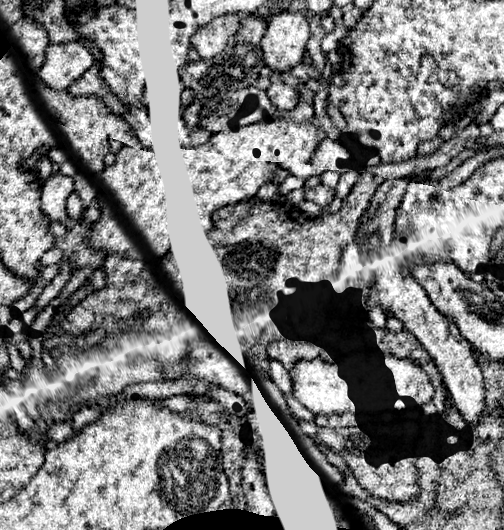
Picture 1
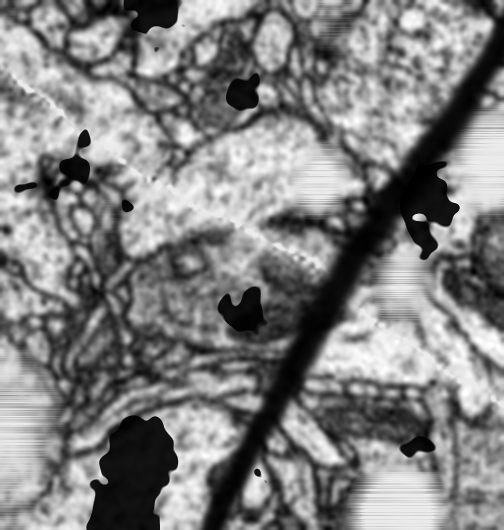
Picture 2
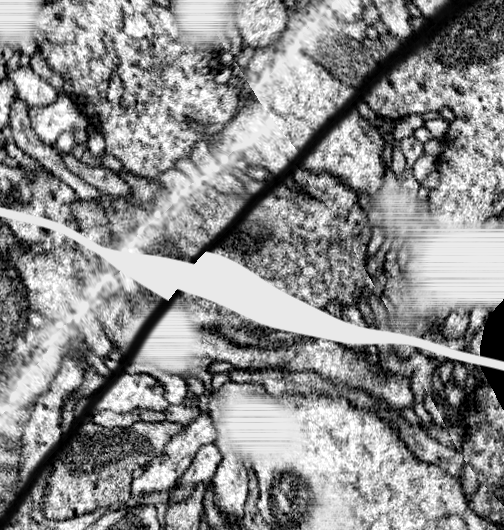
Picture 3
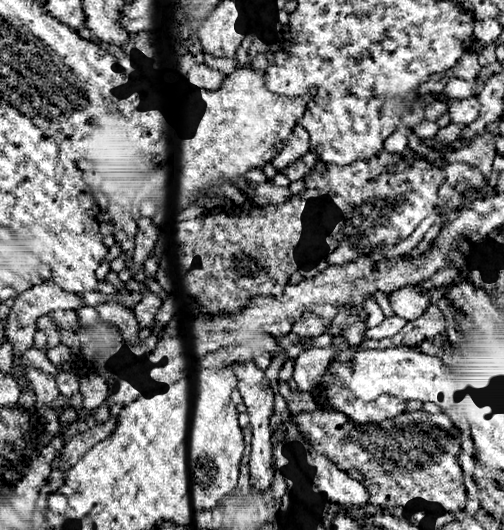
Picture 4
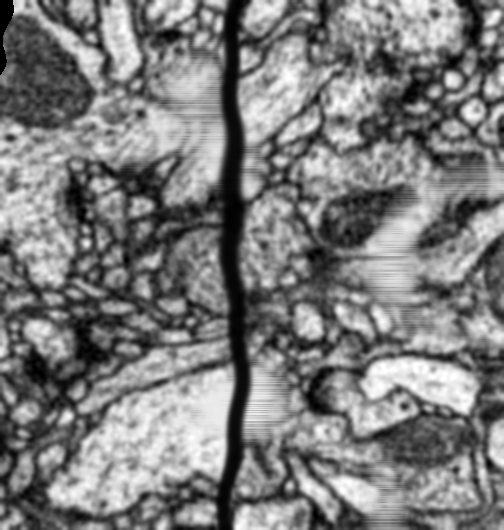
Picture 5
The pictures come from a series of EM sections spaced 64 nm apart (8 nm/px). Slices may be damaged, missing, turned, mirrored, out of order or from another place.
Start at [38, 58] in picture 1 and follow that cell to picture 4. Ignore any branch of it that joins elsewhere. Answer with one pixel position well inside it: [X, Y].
[63, 4]

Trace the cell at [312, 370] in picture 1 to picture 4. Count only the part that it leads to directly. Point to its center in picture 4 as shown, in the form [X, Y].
[405, 373]

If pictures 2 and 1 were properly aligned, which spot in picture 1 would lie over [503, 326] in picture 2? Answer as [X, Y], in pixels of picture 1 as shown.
[503, 331]

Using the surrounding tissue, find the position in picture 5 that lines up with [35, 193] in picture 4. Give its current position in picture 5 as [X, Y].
[16, 192]

